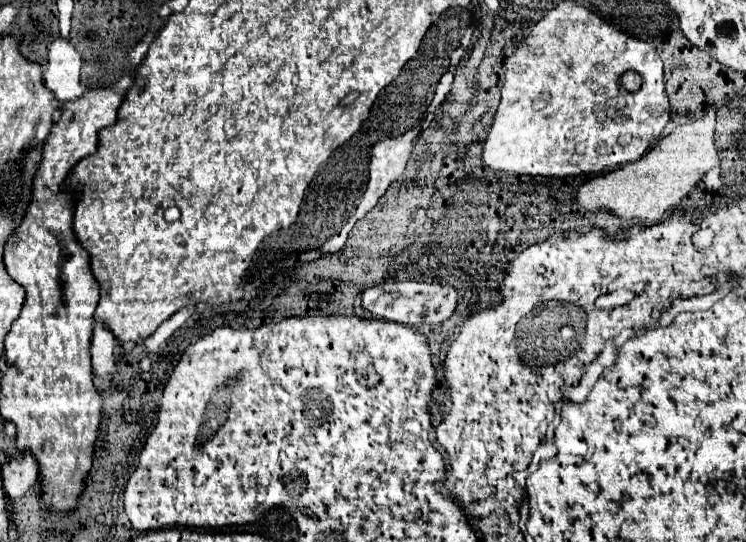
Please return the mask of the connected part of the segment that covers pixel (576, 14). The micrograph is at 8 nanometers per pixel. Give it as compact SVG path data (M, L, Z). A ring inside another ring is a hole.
M561 2L557 4L553 10L547 12L547 16L543 20L539 20L531 34L521 42L521 46L505 60L505 84L501 88L501 102L499 108L493 116L493 124L489 130L489 136L483 144L483 166L495 172L507 172L507 174L523 174L523 176L553 176L553 178L567 178L567 176L581 176L581 174L597 174L603 172L607 168L615 168L633 160L639 160L663 134L665 126L669 122L669 100L665 94L665 86L663 86L663 62L659 58L659 54L655 52L655 48L649 42L637 40L621 30L617 30L615 26L611 26L609 22L605 22L599 14L595 14L593 10L589 10L587 6L579 4L579 2ZM633 70L643 78L643 84L637 92L629 92L621 86L621 76Z

